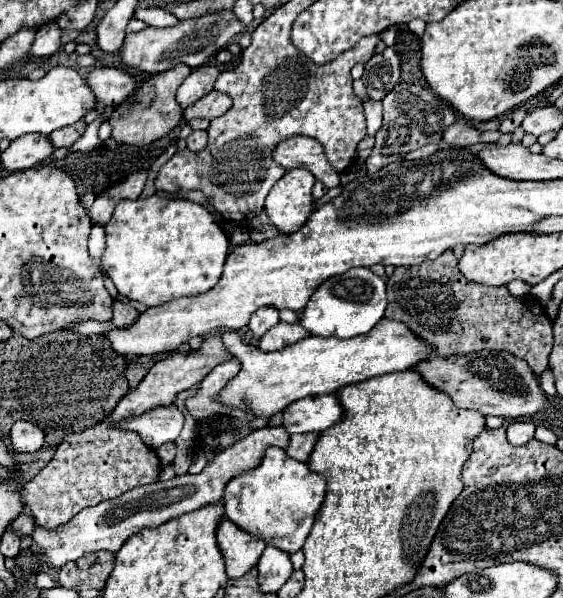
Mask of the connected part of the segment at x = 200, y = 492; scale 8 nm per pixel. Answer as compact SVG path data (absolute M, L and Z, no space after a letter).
M281 425L257 429L251 435L247 435L245 439L237 441L235 445L219 451L205 465L205 469L197 475L185 473L185 475L179 475L171 481L159 481L153 485L131 489L115 499L107 499L95 507L79 511L71 521L63 523L63 527L55 527L55 529L37 527L35 529L37 557L49 569L57 569L57 567L63 567L63 563L75 561L75 559L79 559L87 553L93 553L93 551L107 549L111 553L117 553L121 549L121 545L125 543L125 539L129 539L135 531L141 531L145 527L157 527L173 517L179 517L183 513L189 513L189 511L195 511L205 505L213 505L213 503L221 501L225 483L229 479L233 479L235 475L241 475L243 471L255 467L261 461L261 455L267 445L275 445L275 447L285 449L287 443L289 443L289 433Z

